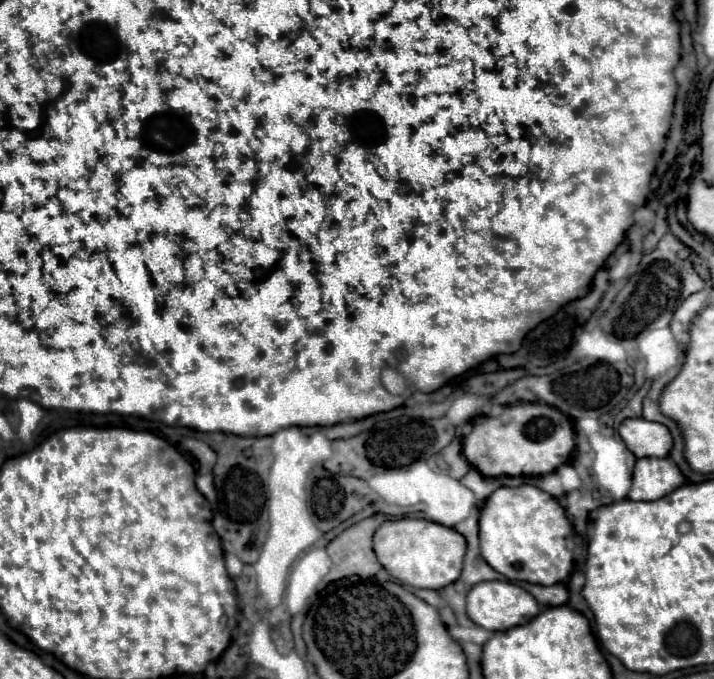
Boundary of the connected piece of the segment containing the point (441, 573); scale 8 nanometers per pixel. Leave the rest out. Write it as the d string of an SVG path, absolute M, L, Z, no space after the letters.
M391 519L385 521L373 537L373 549L379 563L403 585L415 589L443 589L455 583L463 569L467 541L451 527L425 519Z

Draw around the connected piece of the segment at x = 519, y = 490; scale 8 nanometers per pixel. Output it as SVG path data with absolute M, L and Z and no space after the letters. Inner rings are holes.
M519 485L519 487L499 487L497 491L493 491L489 495L489 499L485 501L483 509L481 509L481 517L479 517L479 539L481 539L481 553L485 557L485 561L501 575L505 575L507 579L511 581L529 581L529 583L537 583L537 585L555 585L555 583L565 583L569 579L571 573L567 573L567 569L573 569L573 537L575 537L575 531L573 531L573 525L569 523L569 519L565 517L565 509L557 503L555 497L551 497L549 493L541 491L539 487L535 485Z

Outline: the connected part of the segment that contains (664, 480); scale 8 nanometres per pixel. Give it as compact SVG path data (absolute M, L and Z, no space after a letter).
M669 457L637 459L633 469L633 485L629 491L629 499L657 501L659 497L673 493L683 483L685 483L683 473Z

